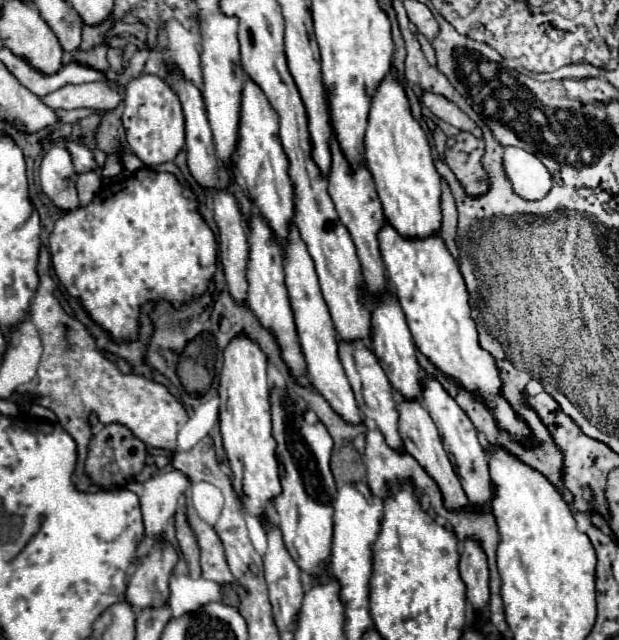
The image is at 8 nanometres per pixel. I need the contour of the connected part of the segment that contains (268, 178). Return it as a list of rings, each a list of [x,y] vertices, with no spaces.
[[[248,81],[242,91],[238,137],[234,157],[236,173],[246,181],[252,209],[258,209],[258,215],[270,225],[282,247],[286,247],[286,233],[290,233],[290,225],[294,225],[294,181],[288,173],[290,161],[278,137],[278,113],[274,113],[264,91],[252,81]]]

